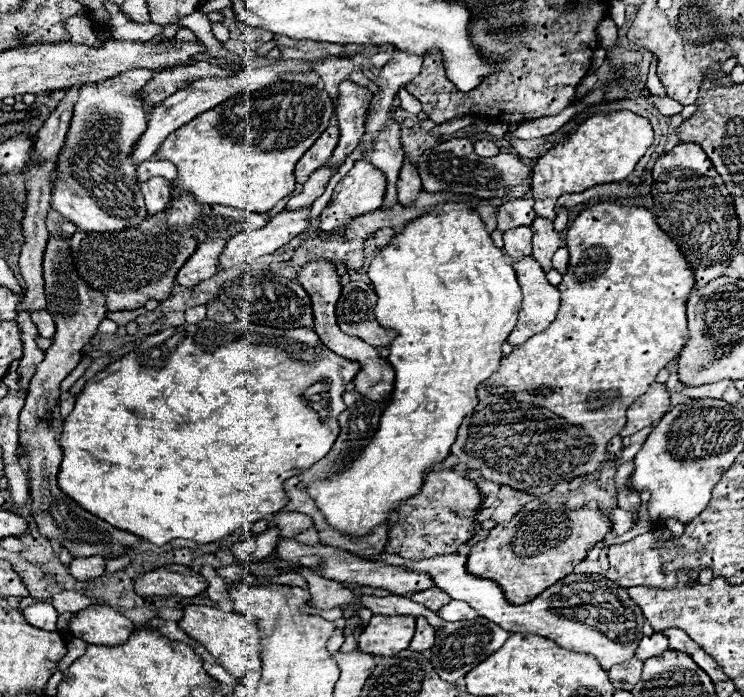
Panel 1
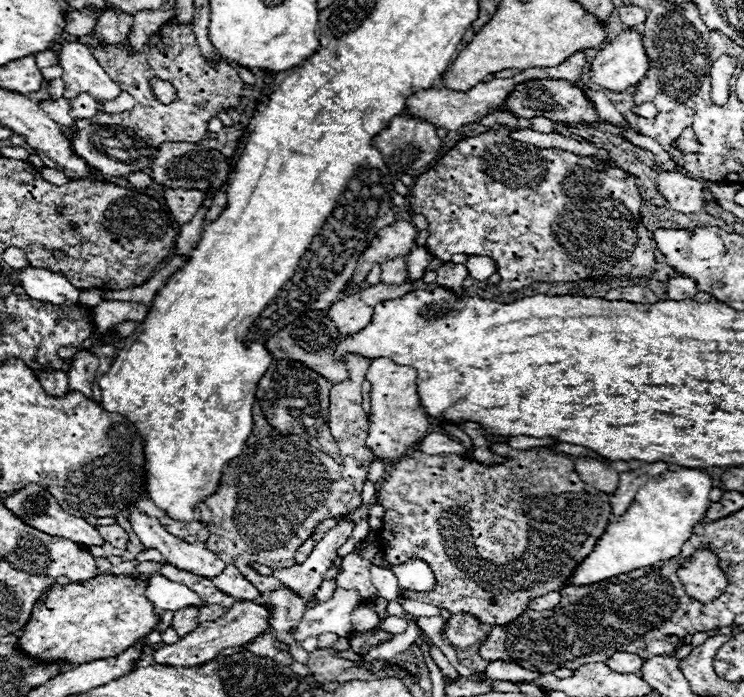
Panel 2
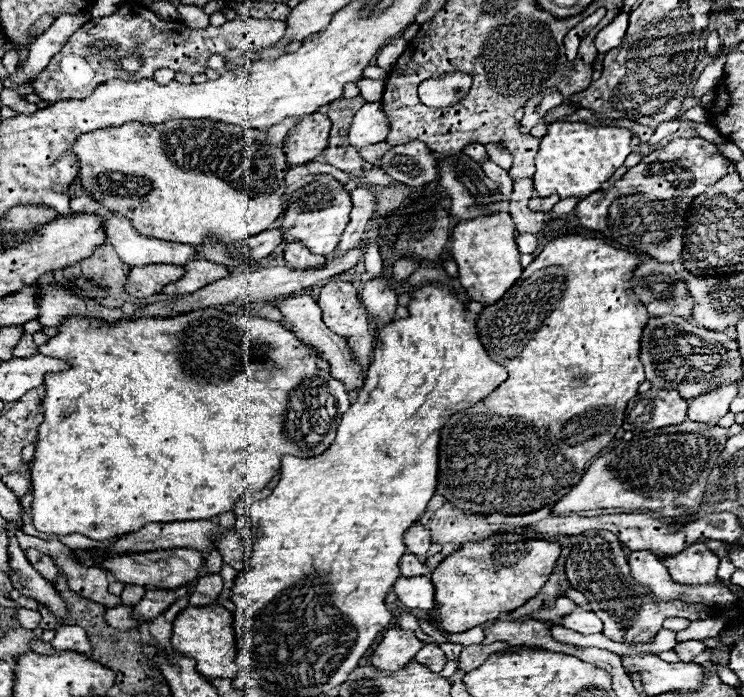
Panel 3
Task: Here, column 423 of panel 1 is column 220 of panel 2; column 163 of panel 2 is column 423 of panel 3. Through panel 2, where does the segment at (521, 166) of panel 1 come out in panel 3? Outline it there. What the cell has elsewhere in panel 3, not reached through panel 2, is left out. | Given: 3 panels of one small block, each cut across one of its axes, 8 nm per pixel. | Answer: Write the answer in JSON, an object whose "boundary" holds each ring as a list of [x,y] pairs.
{"boundary":[[[408,142],[390,148],[376,166],[406,186],[424,186],[436,180],[434,156],[422,142]]]}

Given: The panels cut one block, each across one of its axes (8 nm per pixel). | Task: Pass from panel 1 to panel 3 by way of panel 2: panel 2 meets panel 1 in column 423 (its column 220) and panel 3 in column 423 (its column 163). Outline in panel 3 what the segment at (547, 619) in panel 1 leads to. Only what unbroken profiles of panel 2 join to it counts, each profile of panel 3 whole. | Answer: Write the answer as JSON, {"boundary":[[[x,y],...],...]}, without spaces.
{"boundary":[[[414,522],[404,532],[404,544],[410,554],[416,554],[418,558],[422,558],[430,548],[430,530],[424,528],[420,522]]]}

